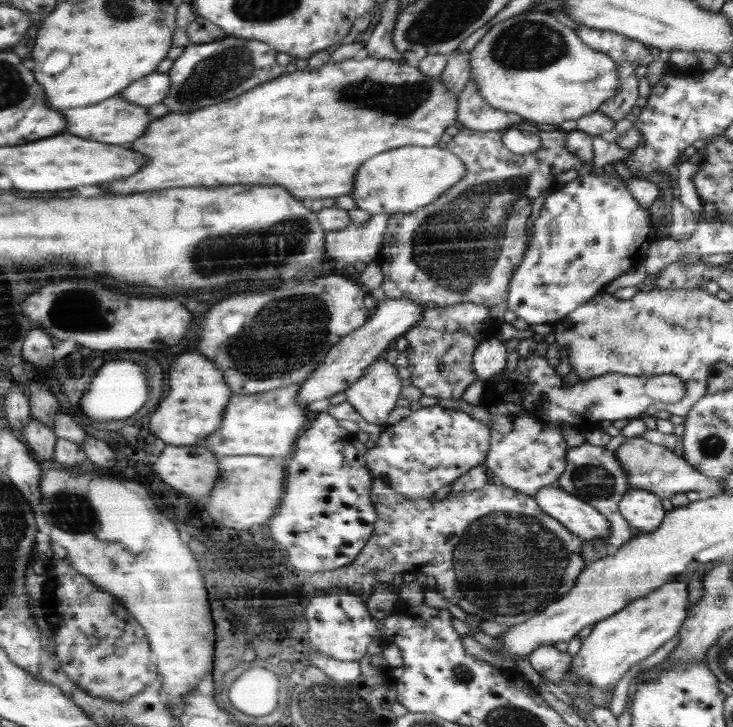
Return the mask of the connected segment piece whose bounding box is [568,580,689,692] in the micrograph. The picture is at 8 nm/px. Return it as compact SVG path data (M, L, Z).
M676 580L670 582L650 595L634 600L617 615L595 623L590 636L583 640L581 650L572 656L572 666L568 669L576 678L584 678L584 681L592 683L592 687L610 687L610 691L614 692L616 684L624 672L630 670L630 666L644 660L664 642L679 634L682 622L689 616L687 612L688 584Z

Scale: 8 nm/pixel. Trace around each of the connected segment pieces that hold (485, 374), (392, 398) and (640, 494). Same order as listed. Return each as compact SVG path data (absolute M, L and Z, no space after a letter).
M492 335L490 340L482 342L476 350L472 361L476 380L485 381L492 375L505 369L507 353L505 340Z
M378 356L365 375L345 390L346 400L370 424L384 424L390 411L396 408L402 388L398 368Z
M630 488L618 506L628 524L633 529L640 529L639 534L656 531L667 513L662 507L661 497L642 488Z

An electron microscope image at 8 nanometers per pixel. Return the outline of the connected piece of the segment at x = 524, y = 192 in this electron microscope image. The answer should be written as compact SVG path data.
M464 128L457 136L446 138L444 146L449 153L460 157L467 166L462 180L440 196L434 203L418 208L411 213L390 215L382 246L376 261L384 276L382 290L386 298L408 297L424 306L442 308L453 304L472 303L506 304L509 299L510 283L517 268L524 262L526 248L530 244L530 224L534 225L534 201L544 191L555 187L555 178L562 172L586 170L581 158L566 150L564 130L537 132L541 139L540 151L519 154L504 147L503 134L510 129L491 132Z

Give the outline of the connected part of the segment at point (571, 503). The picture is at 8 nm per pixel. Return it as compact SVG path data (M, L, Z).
M559 486L542 487L535 494L538 506L561 521L570 532L585 541L607 540L610 536L610 522L604 513L598 512L588 501L583 501Z

